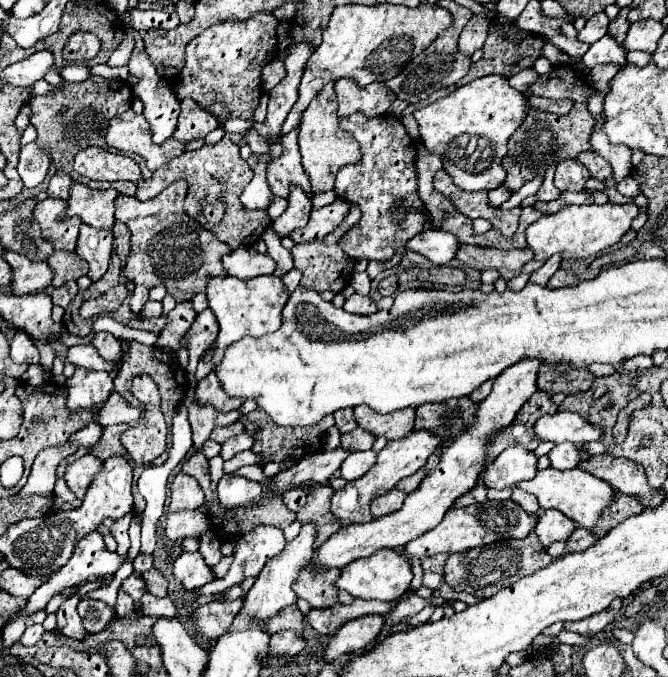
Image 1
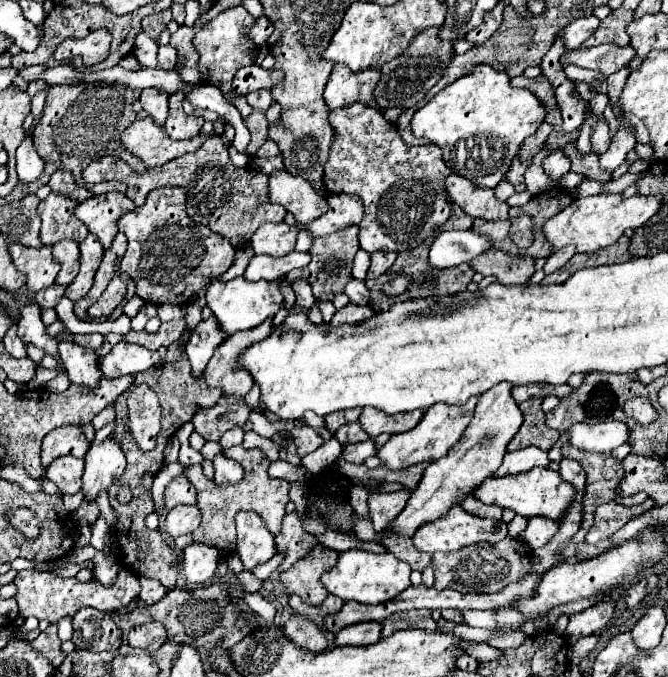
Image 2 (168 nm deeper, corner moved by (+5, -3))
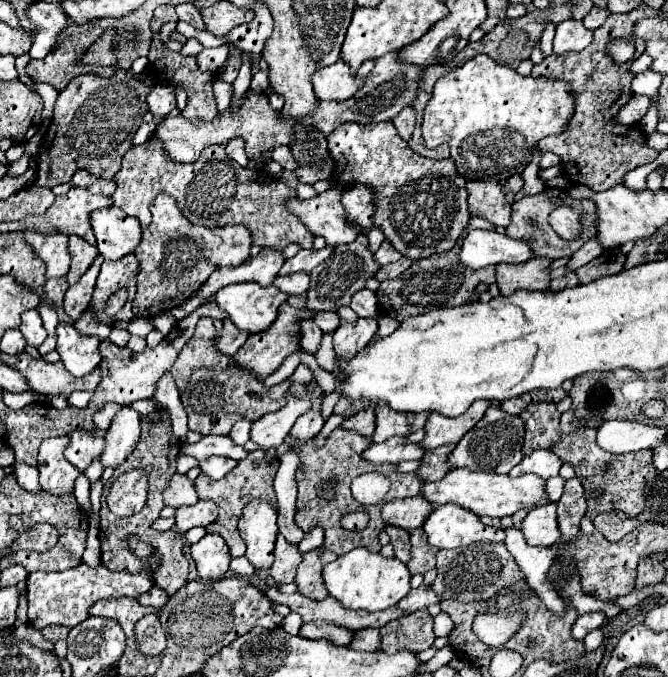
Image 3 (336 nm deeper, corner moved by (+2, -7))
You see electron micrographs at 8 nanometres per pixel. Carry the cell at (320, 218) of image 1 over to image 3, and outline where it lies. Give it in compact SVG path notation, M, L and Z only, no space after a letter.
M353 185L341 193L341 205L347 211L349 221L369 229L373 225L375 203L373 203L373 189L367 185Z

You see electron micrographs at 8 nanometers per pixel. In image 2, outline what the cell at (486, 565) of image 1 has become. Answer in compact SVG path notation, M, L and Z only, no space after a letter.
M506 537L504 541L500 541L496 545L478 543L478 545L460 549L458 553L434 553L432 565L434 565L434 573L436 573L436 585L434 585L436 589L456 589L460 593L498 593L506 585L522 581L530 573L532 557L530 557L530 549L526 543L522 543L520 539L514 539L514 537Z

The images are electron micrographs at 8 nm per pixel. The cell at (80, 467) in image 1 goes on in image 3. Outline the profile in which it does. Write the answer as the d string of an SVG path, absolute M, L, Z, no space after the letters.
M69 437L47 439L39 447L39 485L51 495L73 493L73 483L79 477L79 469L73 467L63 455L65 445L69 445Z

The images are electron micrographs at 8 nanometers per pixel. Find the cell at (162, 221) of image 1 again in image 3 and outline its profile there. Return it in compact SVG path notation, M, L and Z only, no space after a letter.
M159 193L149 205L149 211L153 215L151 225L143 231L141 243L135 249L135 257L139 259L139 267L141 267L137 275L137 293L133 299L133 313L137 319L151 319L161 311L171 311L173 307L181 305L181 301L189 299L203 285L203 281L209 279L209 275L215 269L241 265L251 253L251 231L245 229L245 225L225 225L225 227L215 227L215 229L197 227L189 223L185 217L181 217L177 203L167 193Z

